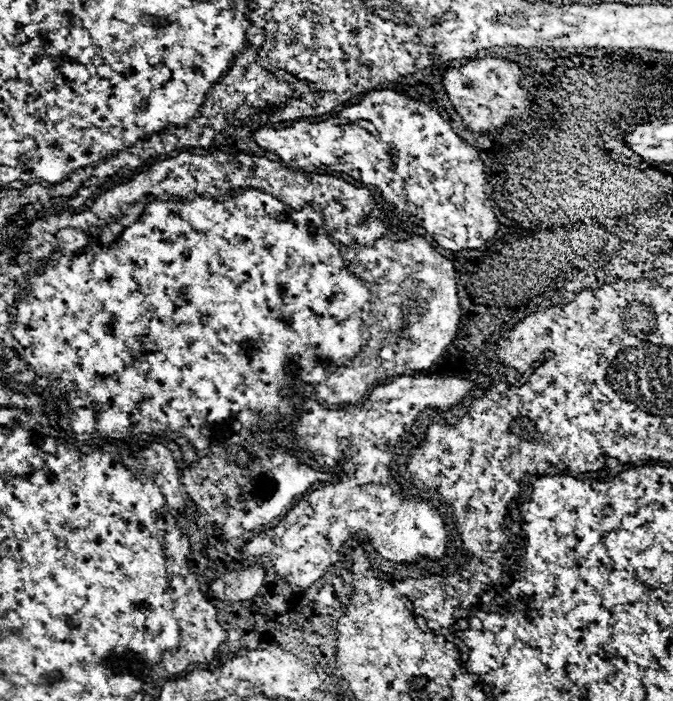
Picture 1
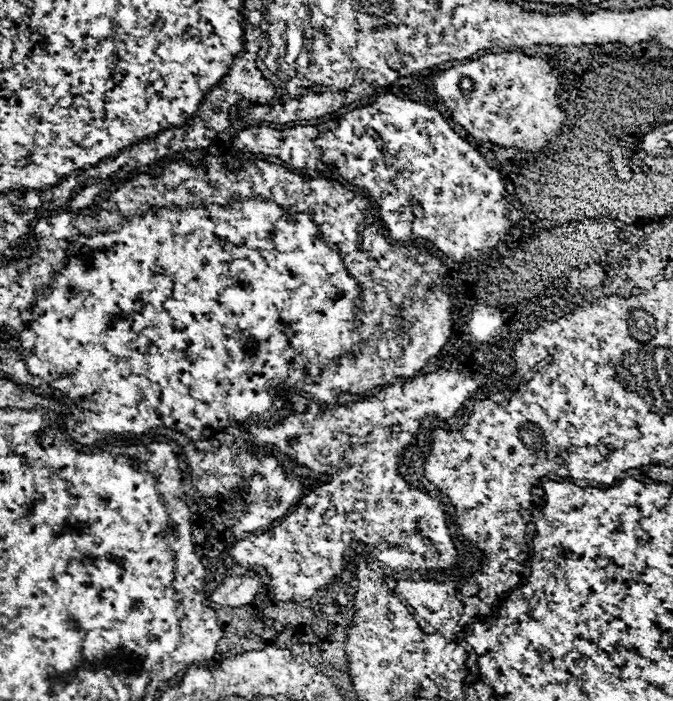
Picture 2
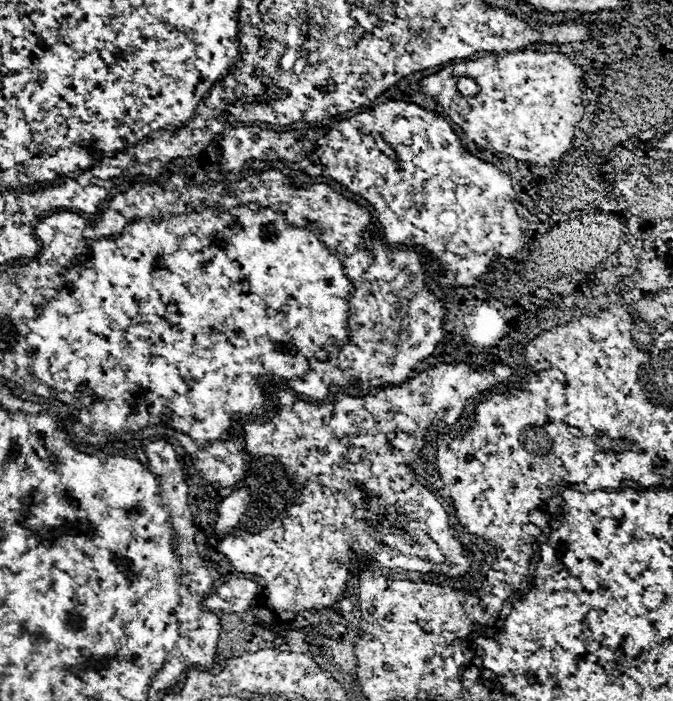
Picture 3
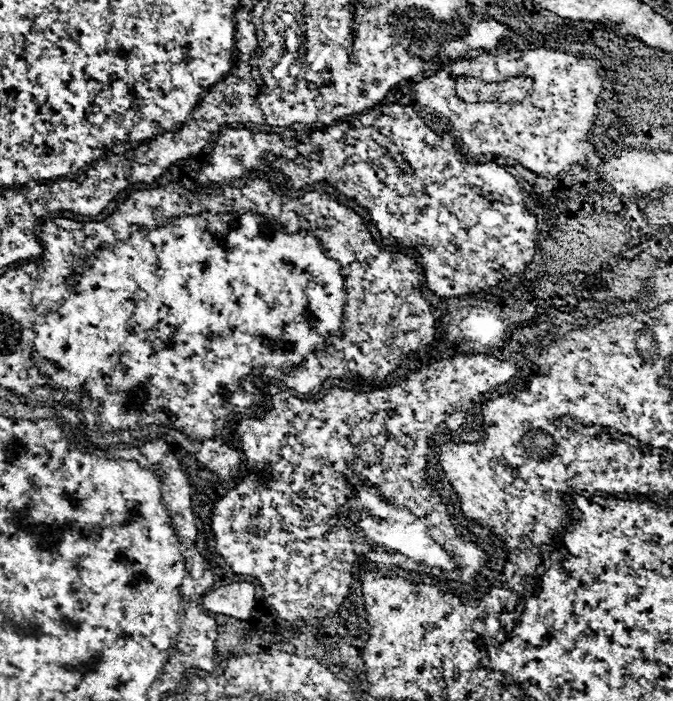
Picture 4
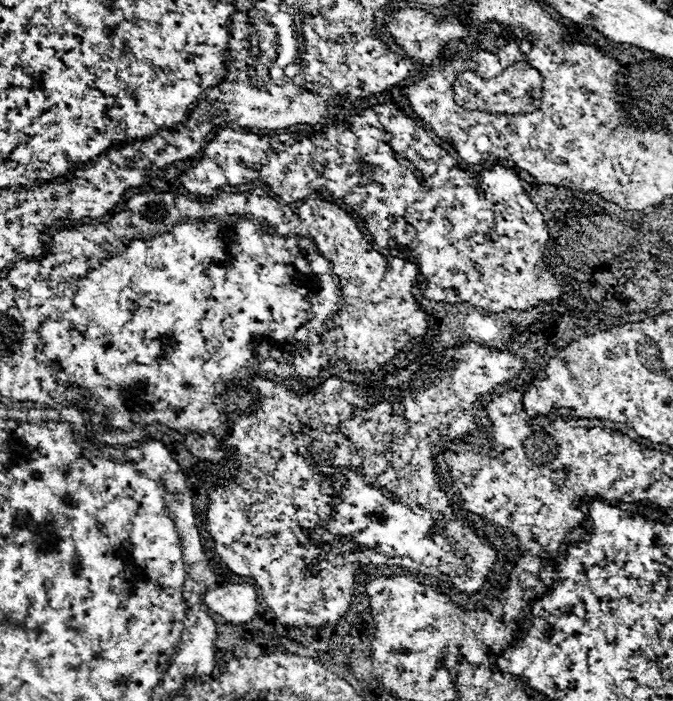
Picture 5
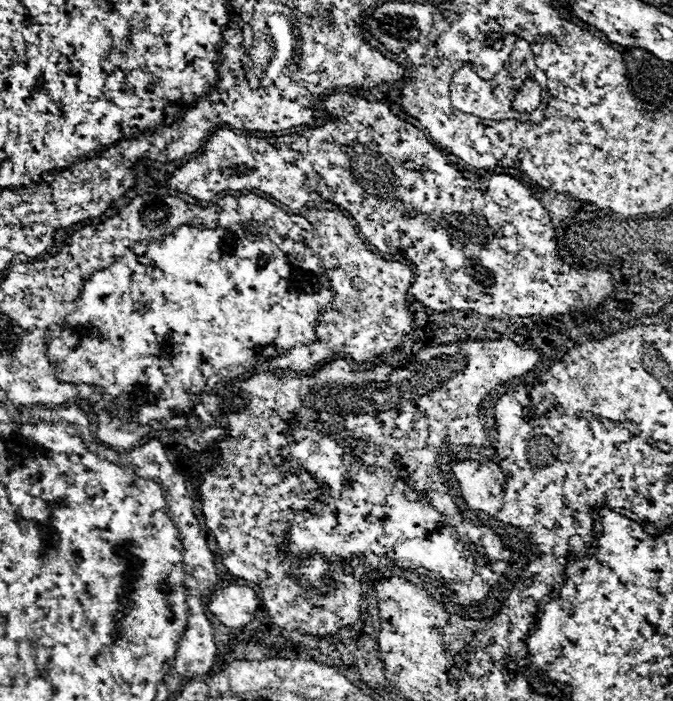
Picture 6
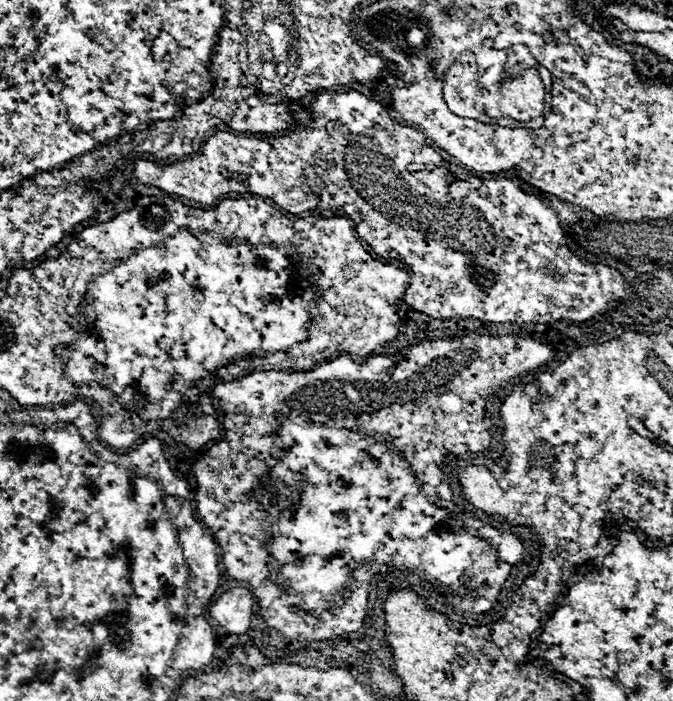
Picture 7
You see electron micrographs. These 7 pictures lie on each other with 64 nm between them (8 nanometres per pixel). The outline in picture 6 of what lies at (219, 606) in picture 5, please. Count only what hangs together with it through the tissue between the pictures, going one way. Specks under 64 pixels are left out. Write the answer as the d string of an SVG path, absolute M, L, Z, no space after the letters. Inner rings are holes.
M230 584L208 594L208 610L230 628L244 628L254 618L258 606L260 600L250 586Z

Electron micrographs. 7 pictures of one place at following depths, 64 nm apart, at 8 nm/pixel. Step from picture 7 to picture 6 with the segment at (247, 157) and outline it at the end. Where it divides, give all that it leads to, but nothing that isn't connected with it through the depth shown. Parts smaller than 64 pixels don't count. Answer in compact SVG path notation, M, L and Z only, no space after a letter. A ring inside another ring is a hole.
M332 94L326 96L326 110L330 114L330 122L326 122L320 128L304 128L300 132L294 132L290 136L274 136L274 138L256 138L256 136L242 136L232 132L230 128L224 130L216 130L216 134L206 142L206 152L200 154L198 158L190 160L188 164L184 164L182 168L178 168L170 178L166 178L162 172L158 170L150 170L150 174L160 180L162 184L166 184L172 190L180 190L186 192L190 196L194 196L196 200L212 200L214 196L218 196L222 190L252 190L258 188L266 194L270 194L272 198L276 198L278 202L286 204L292 212L298 212L300 208L304 208L308 202L332 202L344 210L348 210L352 214L352 218L358 222L358 228L362 232L362 236L374 244L380 252L384 254L402 254L406 260L410 260L416 266L416 278L414 284L410 288L412 296L422 302L424 306L436 310L436 312L446 312L450 308L454 310L476 310L480 314L486 314L490 318L504 318L504 316L532 316L532 314L540 314L540 316L554 316L554 314L584 314L594 310L596 304L600 304L600 300L610 294L614 290L614 282L610 278L610 274L602 268L596 270L582 270L576 268L572 264L566 264L558 258L556 254L556 234L554 234L554 226L550 222L548 212L542 208L542 204L530 194L530 190L526 188L526 184L518 182L516 178L512 178L510 174L488 174L488 176L478 176L474 172L460 172L446 154L442 154L432 142L430 138L426 138L426 134L408 124L406 120L398 118L392 114L390 106L382 104L382 102L368 102L360 96L354 94Z

